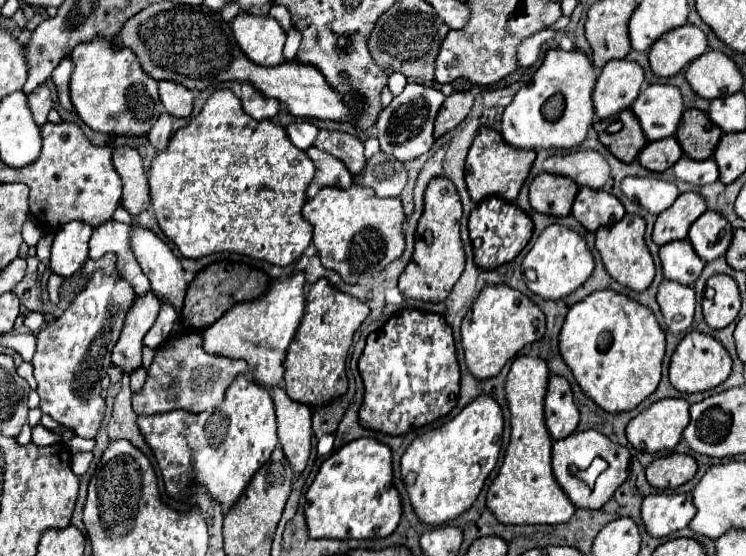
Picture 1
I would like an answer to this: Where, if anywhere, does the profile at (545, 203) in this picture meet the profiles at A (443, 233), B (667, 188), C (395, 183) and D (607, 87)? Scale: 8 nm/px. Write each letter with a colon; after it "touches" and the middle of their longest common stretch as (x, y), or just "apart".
A: apart
B: apart
C: apart
D: apart

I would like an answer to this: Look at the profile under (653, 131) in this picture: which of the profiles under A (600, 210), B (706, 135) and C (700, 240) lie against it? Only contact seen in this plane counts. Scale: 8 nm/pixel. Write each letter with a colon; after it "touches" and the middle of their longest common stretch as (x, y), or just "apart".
A: apart
B: touches (679, 122)
C: apart

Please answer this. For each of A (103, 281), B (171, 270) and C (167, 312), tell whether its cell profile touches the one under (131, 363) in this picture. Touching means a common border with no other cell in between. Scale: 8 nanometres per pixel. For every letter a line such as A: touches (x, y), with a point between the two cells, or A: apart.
A: touches (121, 327)
B: touches (157, 295)
C: touches (152, 324)

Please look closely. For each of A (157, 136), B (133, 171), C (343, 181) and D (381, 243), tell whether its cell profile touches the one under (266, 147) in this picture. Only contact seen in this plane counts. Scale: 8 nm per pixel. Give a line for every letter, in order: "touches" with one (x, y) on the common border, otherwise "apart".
A: touches (167, 142)
B: touches (148, 188)
C: touches (313, 173)
D: touches (307, 220)

